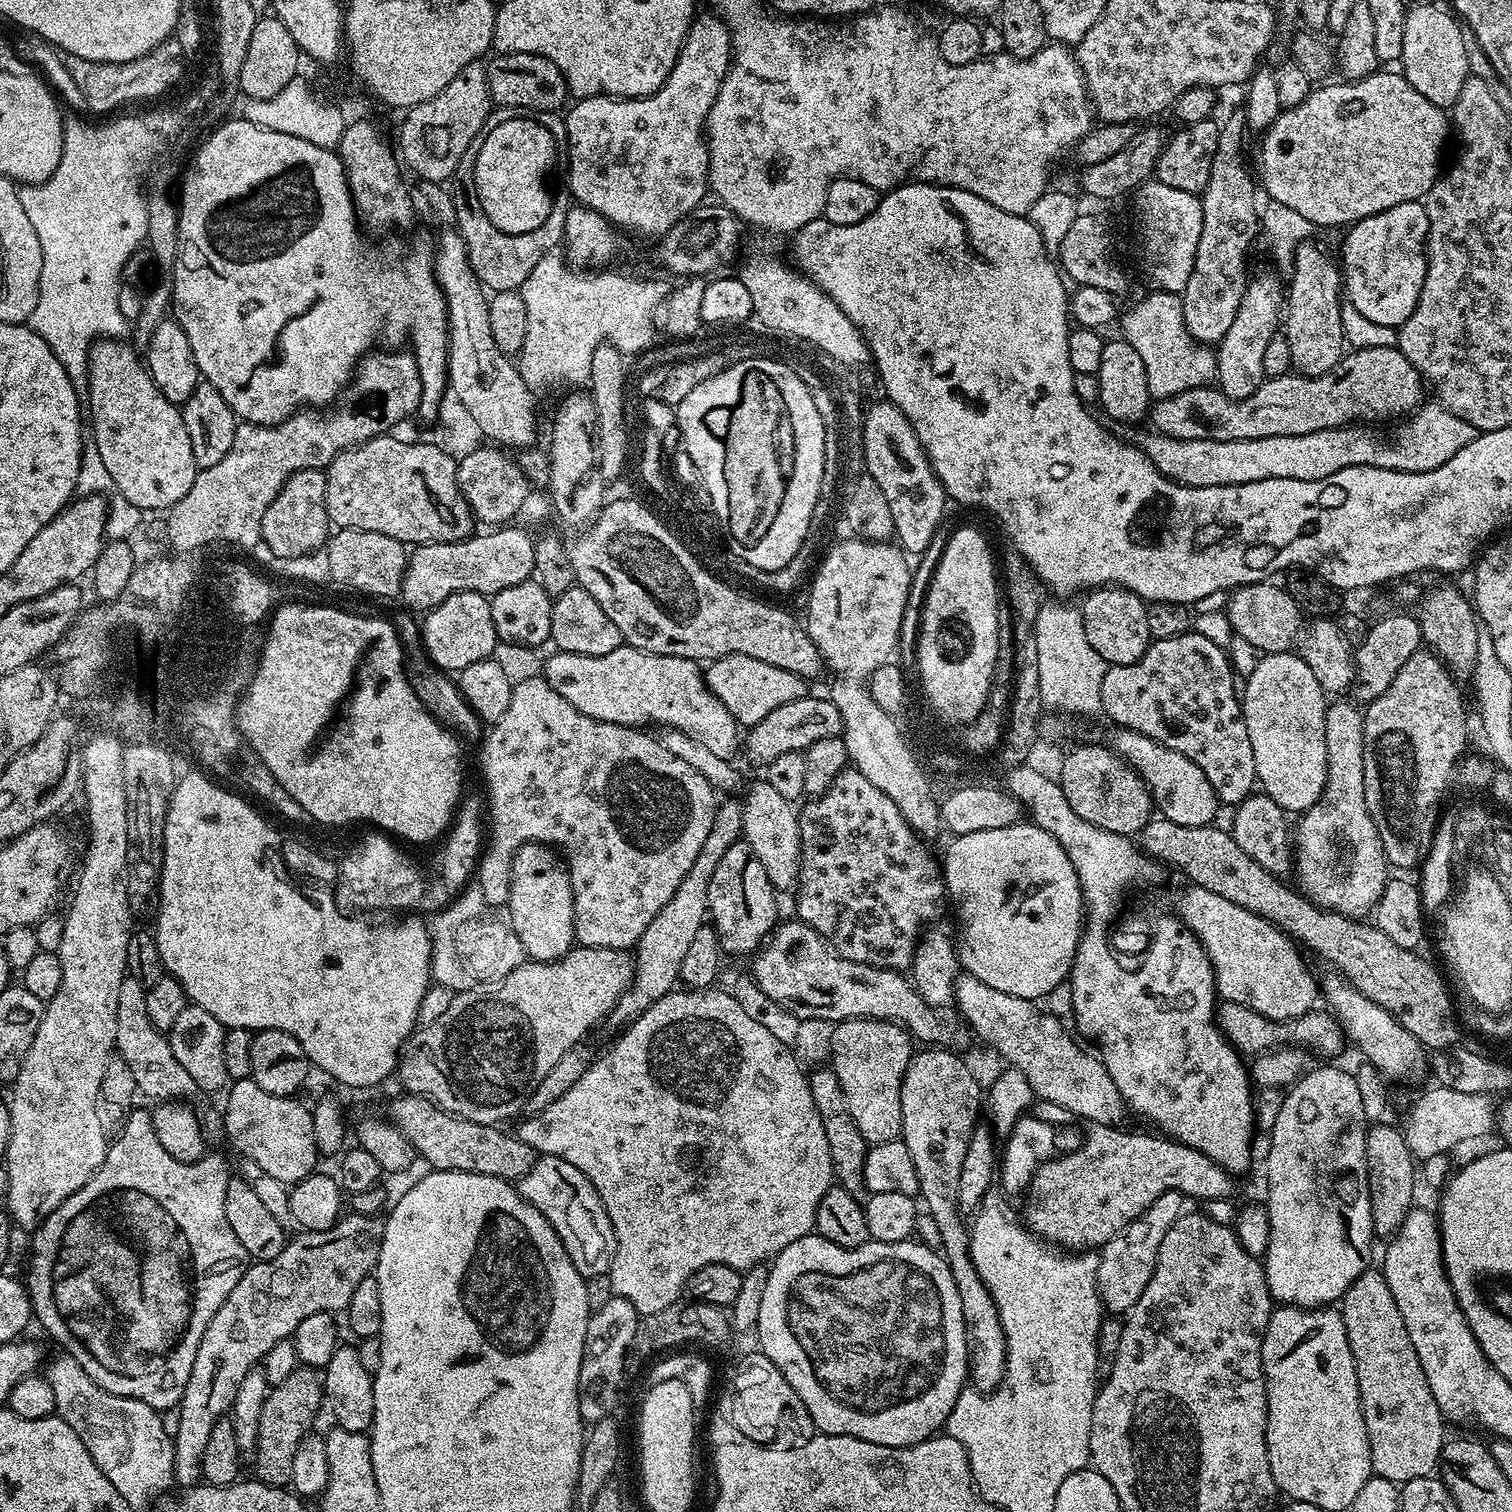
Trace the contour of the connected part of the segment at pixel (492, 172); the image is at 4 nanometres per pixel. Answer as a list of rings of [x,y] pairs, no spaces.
[[[521,116],[510,118],[510,122],[502,122],[502,126],[494,126],[494,130],[484,132],[476,148],[476,165],[472,175],[472,184],[476,188],[475,199],[487,220],[506,234],[532,233],[543,228],[545,220],[554,203],[552,192],[548,189],[548,175],[556,164],[558,149],[554,138],[550,138],[550,130],[536,123],[533,119]]]

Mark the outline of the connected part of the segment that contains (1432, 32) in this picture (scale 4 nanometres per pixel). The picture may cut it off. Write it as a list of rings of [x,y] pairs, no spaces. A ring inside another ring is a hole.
[[[1416,4],[1405,11],[1406,30],[1402,33],[1402,54],[1398,64],[1410,86],[1414,86],[1422,98],[1448,110],[1467,82],[1470,69],[1465,29],[1461,21],[1447,7],[1444,8],[1436,4]]]

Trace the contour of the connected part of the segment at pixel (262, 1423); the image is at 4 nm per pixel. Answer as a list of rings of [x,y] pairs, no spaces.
[[[297,1366],[294,1374],[286,1378],[286,1382],[275,1385],[269,1391],[262,1406],[262,1418],[258,1418],[258,1446],[254,1457],[255,1479],[275,1488],[291,1485],[294,1450],[298,1450],[298,1442],[302,1442],[302,1438],[313,1431],[312,1423],[316,1420],[316,1411],[322,1408],[323,1400],[321,1373],[317,1369],[303,1366]]]

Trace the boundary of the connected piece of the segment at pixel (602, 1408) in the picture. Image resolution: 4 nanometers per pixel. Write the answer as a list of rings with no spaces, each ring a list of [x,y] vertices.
[[[613,1294],[602,1310],[592,1312],[586,1326],[586,1342],[582,1354],[582,1366],[578,1374],[578,1410],[589,1425],[611,1417],[620,1400],[620,1383],[625,1383],[623,1362],[628,1348],[634,1341],[635,1328],[641,1320],[639,1312],[626,1302],[626,1298]]]

